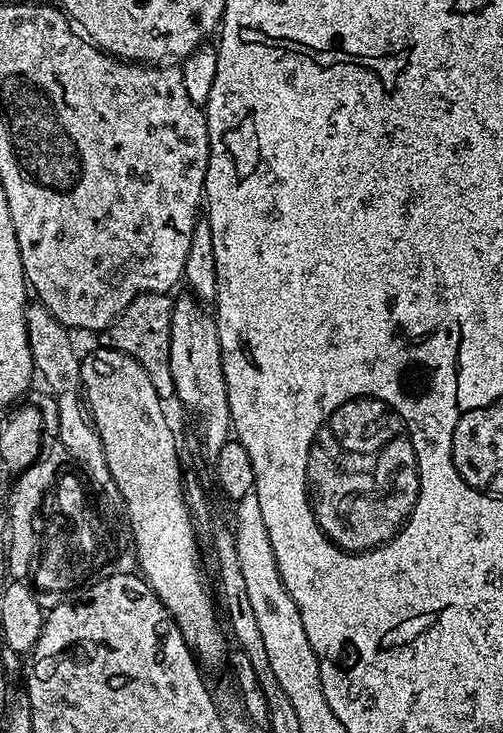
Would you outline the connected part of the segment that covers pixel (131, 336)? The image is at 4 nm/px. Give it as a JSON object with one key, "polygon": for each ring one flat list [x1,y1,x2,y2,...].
{"polygon":[[143,292,107,329,111,347,125,352,130,358,134,358,146,370,154,390,158,390,161,400,168,402,176,395,174,386,174,374,170,374,170,316,172,314,171,295,163,292]]}

